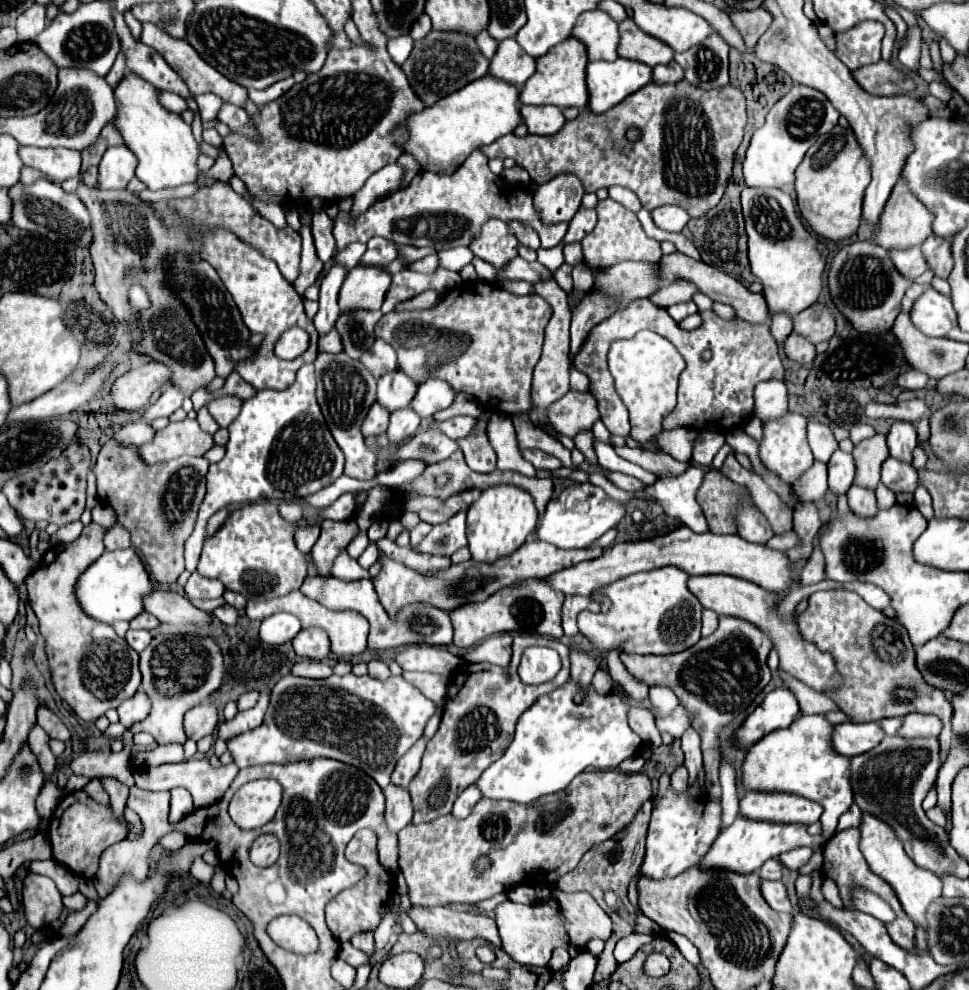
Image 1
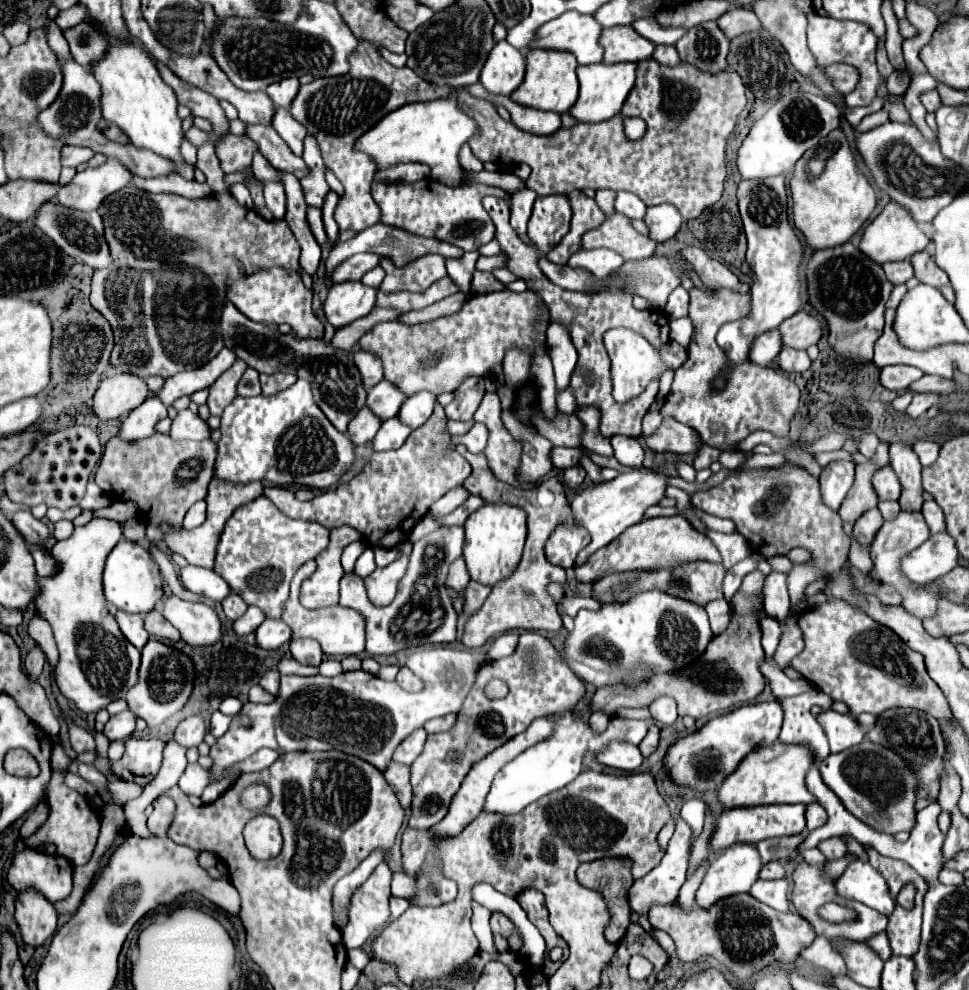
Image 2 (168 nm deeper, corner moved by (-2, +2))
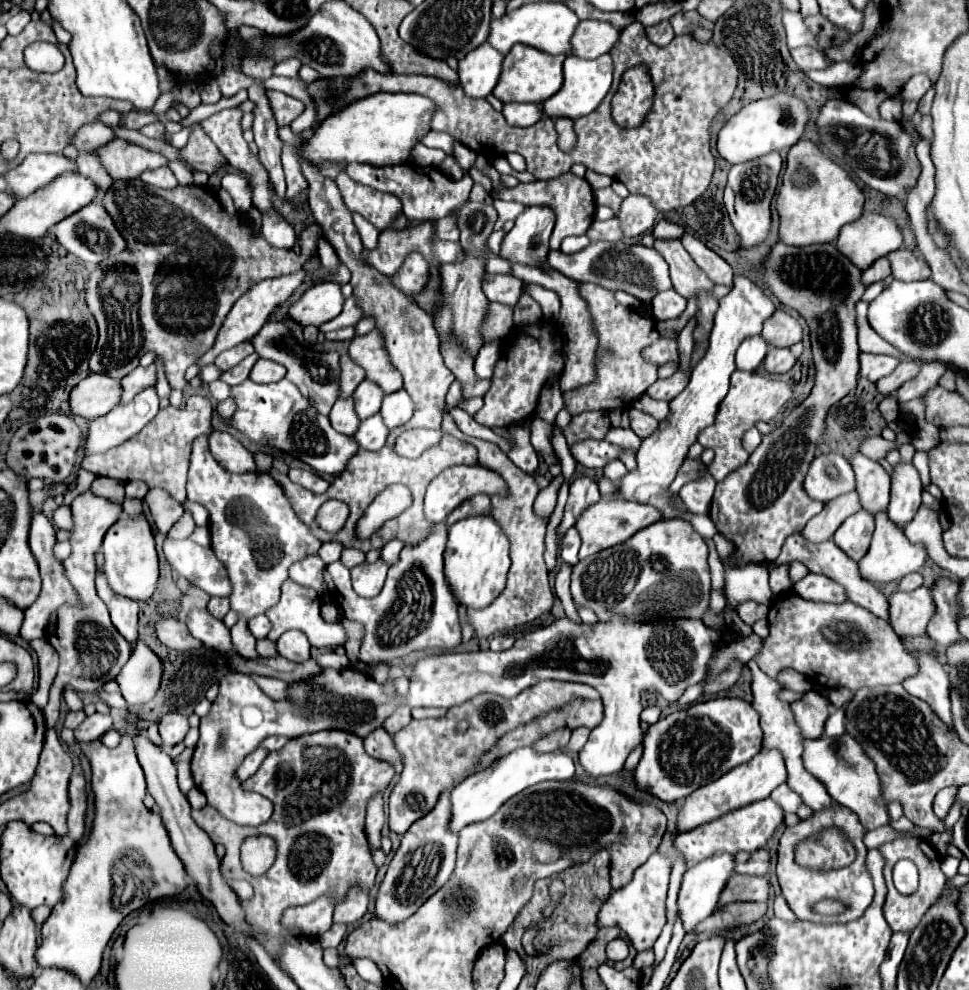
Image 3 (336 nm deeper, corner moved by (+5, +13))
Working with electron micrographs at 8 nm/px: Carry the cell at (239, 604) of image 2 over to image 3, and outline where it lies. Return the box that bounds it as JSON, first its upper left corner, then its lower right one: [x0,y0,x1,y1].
[207,598,231,618]

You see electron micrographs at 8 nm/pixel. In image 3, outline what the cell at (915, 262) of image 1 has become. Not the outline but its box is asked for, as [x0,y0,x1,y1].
[863,258,891,286]

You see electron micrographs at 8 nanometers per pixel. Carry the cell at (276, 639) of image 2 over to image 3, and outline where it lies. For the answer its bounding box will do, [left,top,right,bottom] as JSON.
[249,614,271,638]

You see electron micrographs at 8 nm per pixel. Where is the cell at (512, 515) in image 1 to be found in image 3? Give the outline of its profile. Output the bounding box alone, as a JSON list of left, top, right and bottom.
[445,514,511,608]

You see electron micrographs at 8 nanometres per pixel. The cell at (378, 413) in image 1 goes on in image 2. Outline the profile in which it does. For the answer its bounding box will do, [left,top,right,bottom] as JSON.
[348,407,380,445]

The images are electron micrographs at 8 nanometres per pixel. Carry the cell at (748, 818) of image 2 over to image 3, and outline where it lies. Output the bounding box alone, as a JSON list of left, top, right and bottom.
[675,798,785,864]

